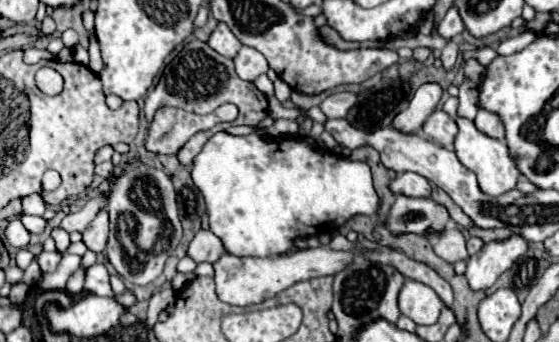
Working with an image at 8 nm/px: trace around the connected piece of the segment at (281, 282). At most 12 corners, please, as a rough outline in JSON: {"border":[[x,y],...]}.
{"border":[[329,247],[273,257],[221,255],[221,301],[255,305],[355,259]]}

